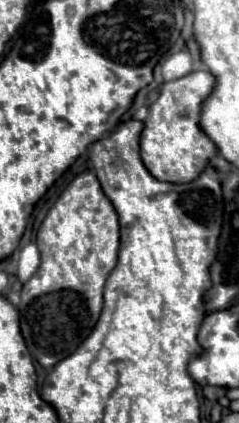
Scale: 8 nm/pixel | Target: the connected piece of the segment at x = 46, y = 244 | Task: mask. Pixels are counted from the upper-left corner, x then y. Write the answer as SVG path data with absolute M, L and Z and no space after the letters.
M94 171L80 173L66 191L58 197L54 207L48 211L40 231L38 231L38 249L42 255L42 263L36 271L36 275L22 287L20 293L20 329L26 339L26 347L32 353L32 357L44 367L50 369L58 361L66 359L76 351L76 347L84 341L84 337L90 335L92 327L96 325L100 311L102 311L102 291L104 283L108 279L108 273L116 265L118 259L118 247L120 247L120 225L118 215L110 203L110 199L104 195L98 177Z

